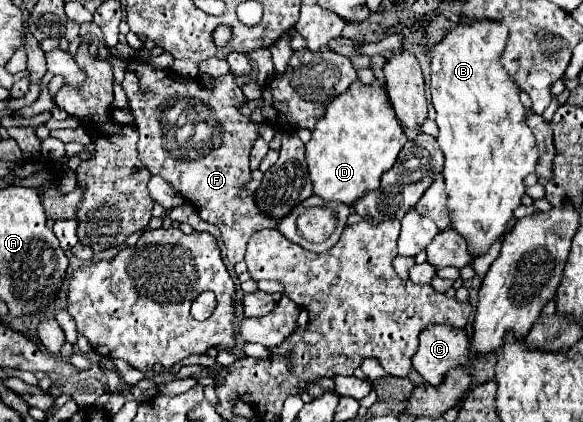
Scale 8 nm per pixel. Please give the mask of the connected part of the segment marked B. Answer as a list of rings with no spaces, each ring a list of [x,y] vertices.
[[[477,20],[477,22],[459,22],[455,28],[447,30],[445,38],[433,48],[433,56],[431,56],[431,100],[433,100],[433,108],[437,112],[437,126],[439,126],[439,146],[443,150],[443,156],[445,156],[445,168],[443,168],[443,176],[445,176],[445,186],[447,186],[447,196],[449,196],[449,202],[447,202],[447,208],[449,208],[449,218],[451,218],[451,226],[463,234],[469,242],[469,250],[475,254],[475,256],[481,256],[489,250],[489,246],[499,240],[503,234],[505,234],[505,228],[509,224],[509,220],[513,218],[513,210],[521,204],[521,198],[525,196],[525,184],[523,184],[523,178],[531,172],[535,172],[535,164],[539,160],[539,150],[537,150],[537,144],[535,144],[535,138],[533,138],[533,132],[531,128],[527,126],[527,110],[525,106],[521,104],[519,100],[519,86],[509,78],[509,74],[505,72],[505,66],[503,66],[503,50],[505,50],[505,42],[507,42],[507,30],[505,26],[501,26],[499,22],[491,22],[491,20]]]

